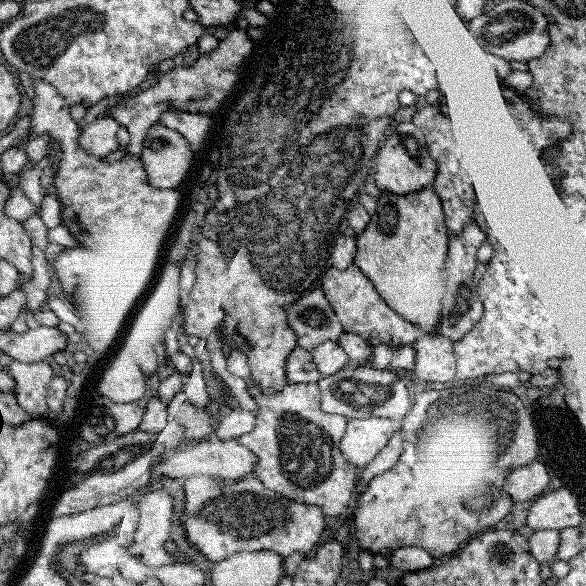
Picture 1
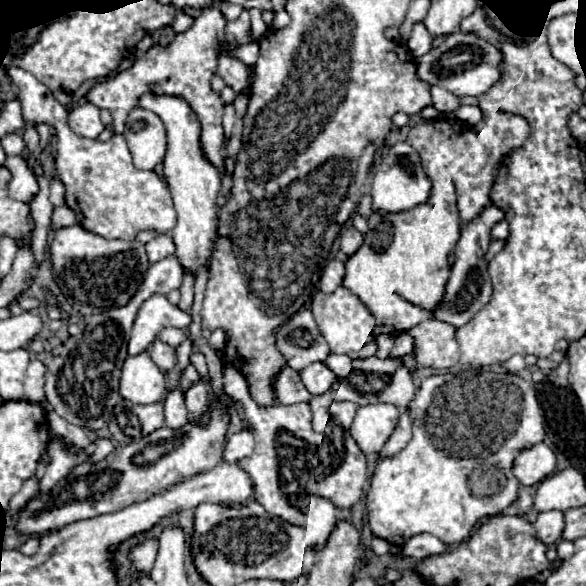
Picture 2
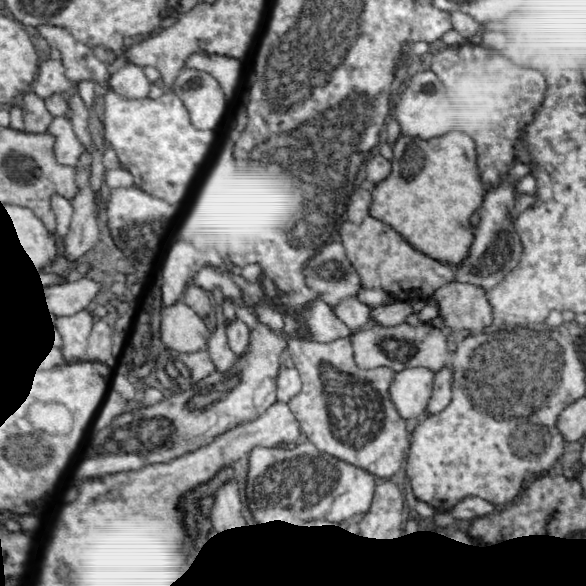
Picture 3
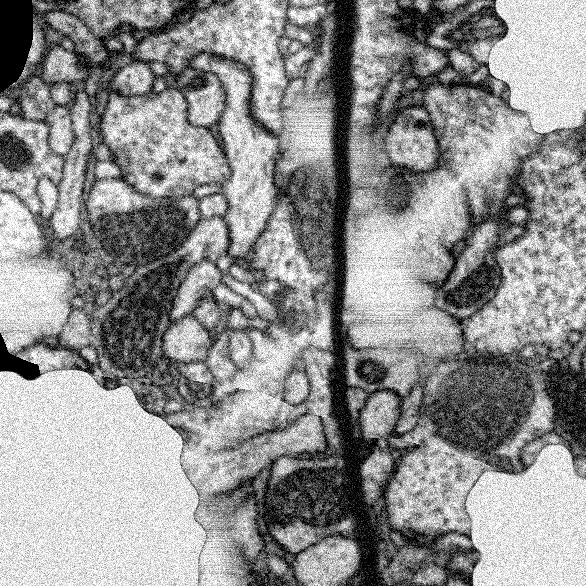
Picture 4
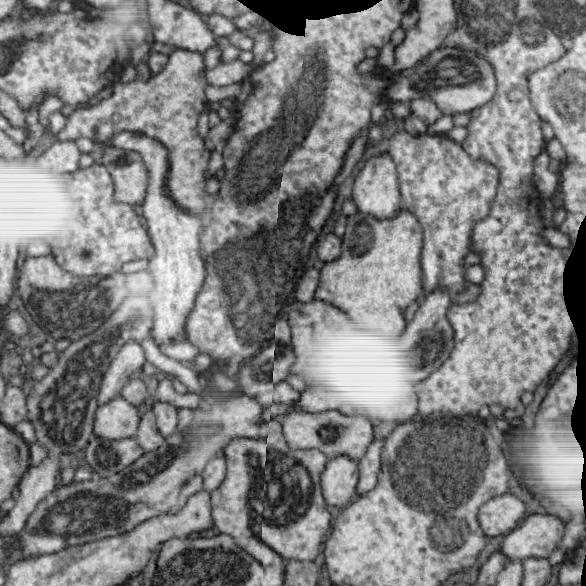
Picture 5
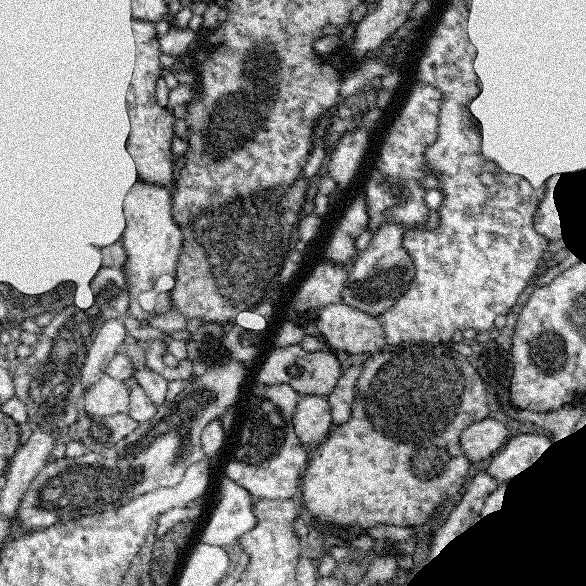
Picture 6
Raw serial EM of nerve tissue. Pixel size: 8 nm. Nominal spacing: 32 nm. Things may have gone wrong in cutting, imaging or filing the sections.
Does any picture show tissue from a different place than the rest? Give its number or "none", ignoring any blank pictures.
none

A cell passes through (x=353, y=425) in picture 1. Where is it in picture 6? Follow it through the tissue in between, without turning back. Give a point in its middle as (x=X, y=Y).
(x=314, y=423)

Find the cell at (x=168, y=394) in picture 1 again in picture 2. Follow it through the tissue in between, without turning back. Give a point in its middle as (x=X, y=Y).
(x=190, y=377)

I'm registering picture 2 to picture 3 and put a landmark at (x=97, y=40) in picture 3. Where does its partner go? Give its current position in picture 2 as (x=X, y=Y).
(x=58, y=80)

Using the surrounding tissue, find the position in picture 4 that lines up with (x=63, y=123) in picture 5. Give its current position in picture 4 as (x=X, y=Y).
(x=135, y=45)

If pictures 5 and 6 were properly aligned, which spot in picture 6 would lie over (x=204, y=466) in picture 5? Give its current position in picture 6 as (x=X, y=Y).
(x=200, y=436)

